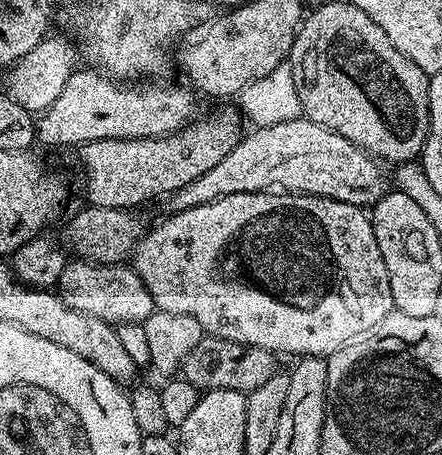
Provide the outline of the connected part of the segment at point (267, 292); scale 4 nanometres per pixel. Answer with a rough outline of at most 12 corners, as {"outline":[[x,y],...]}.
{"outline":[[235,193],[144,232],[153,306],[328,357],[394,311],[372,218]]}

